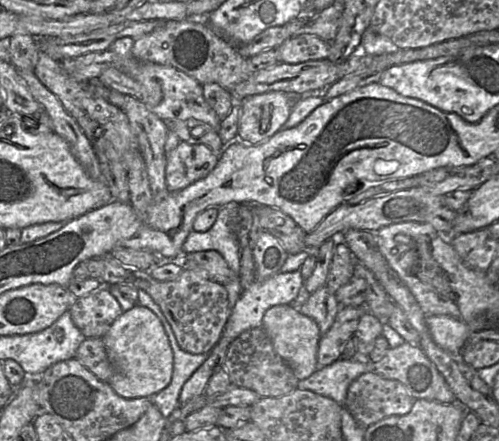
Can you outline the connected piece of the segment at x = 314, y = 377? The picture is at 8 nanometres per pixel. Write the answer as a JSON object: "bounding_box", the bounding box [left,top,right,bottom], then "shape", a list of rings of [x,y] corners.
{"bounding_box":[297,358,369,407],"shape":[[[339,358],[337,361],[333,362],[332,364],[325,366],[321,369],[317,369],[310,377],[304,380],[300,380],[297,385],[297,389],[299,390],[310,390],[314,393],[317,393],[319,395],[322,395],[324,397],[328,397],[335,402],[337,402],[341,407],[345,407],[345,399],[347,395],[347,390],[350,386],[350,384],[357,379],[360,375],[369,372],[369,361],[368,358],[359,358],[359,359],[349,359],[345,360],[342,358]]]}

